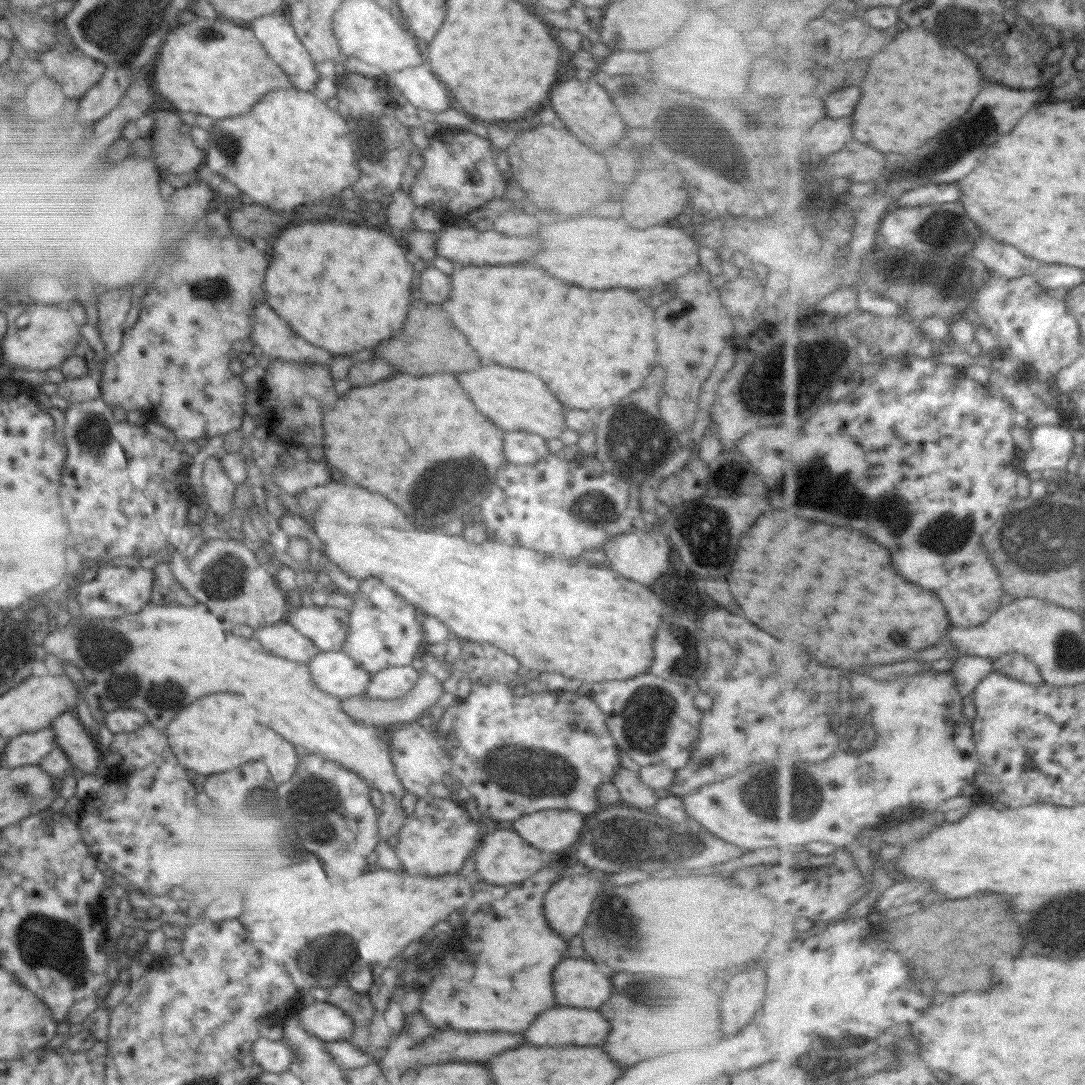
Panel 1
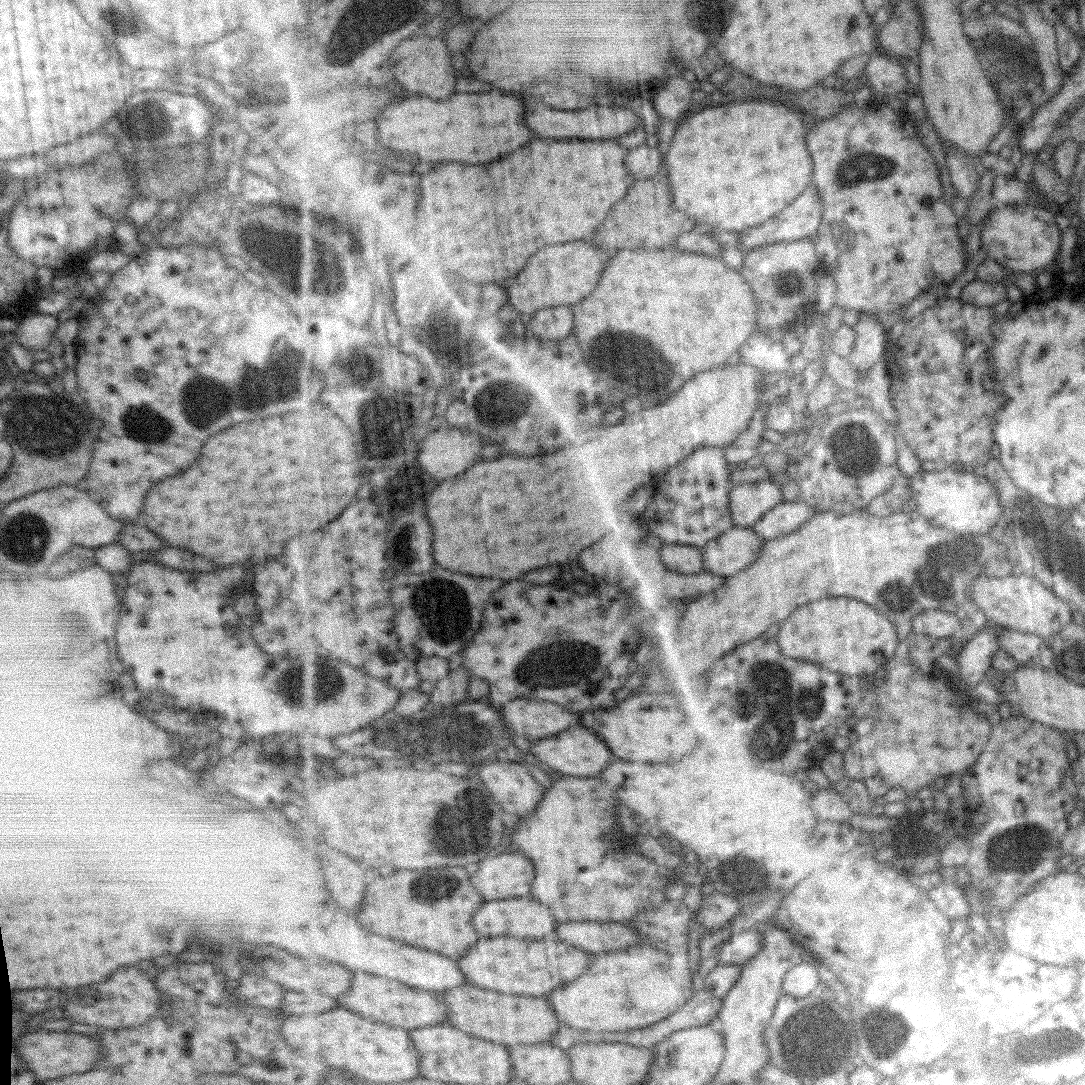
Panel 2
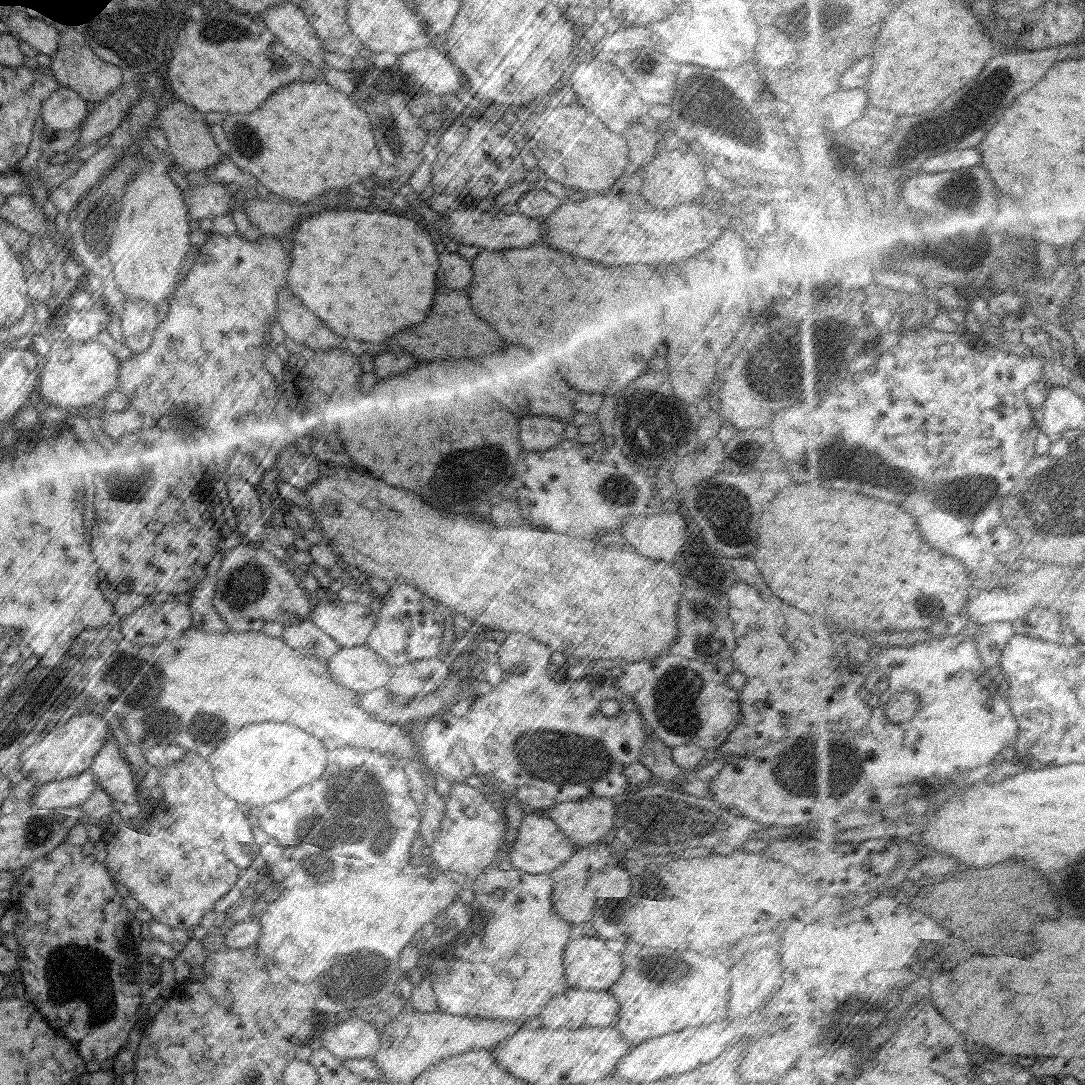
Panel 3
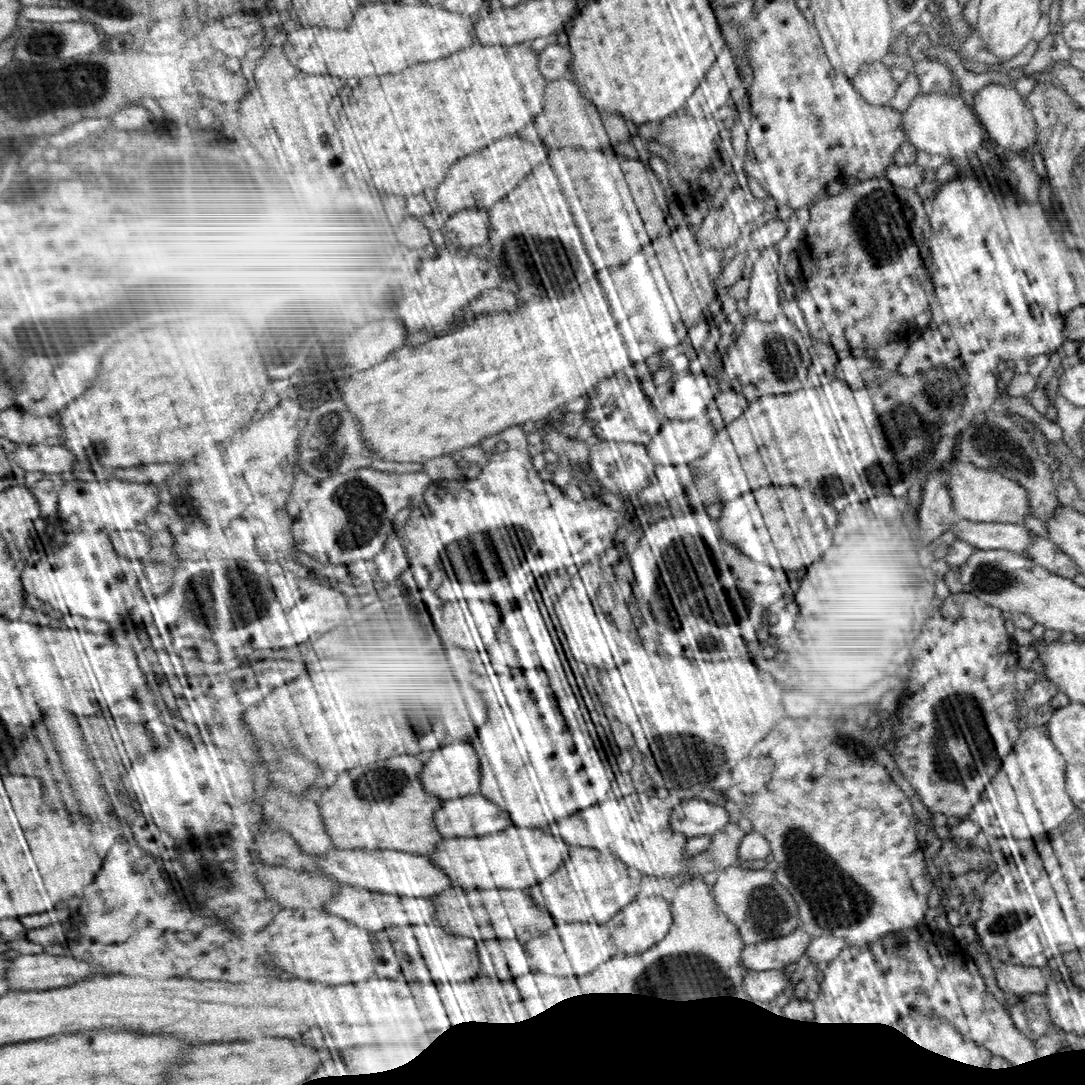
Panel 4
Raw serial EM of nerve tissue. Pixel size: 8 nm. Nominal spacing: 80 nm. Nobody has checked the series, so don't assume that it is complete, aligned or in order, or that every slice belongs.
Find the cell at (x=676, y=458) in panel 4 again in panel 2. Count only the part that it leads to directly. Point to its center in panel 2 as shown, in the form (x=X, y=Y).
(x=733, y=553)

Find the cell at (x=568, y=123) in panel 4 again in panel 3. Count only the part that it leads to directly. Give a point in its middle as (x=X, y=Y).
(x=449, y=331)

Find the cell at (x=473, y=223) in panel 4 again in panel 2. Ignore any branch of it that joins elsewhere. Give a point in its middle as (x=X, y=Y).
(x=554, y=323)

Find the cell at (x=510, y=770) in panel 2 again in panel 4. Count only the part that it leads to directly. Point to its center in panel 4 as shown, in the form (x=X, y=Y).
(x=465, y=710)

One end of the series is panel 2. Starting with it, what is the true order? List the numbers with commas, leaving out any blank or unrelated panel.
2, 1, 3, 4

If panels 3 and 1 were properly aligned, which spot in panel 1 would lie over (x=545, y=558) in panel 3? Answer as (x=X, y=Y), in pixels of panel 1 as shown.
(x=517, y=571)

